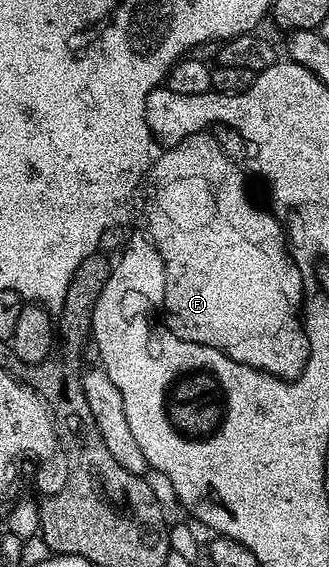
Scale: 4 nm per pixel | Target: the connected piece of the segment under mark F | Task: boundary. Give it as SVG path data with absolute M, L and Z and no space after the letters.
M213 136L189 137L183 139L179 150L175 154L169 154L163 158L159 166L155 166L153 176L153 227L152 234L159 242L159 248L166 258L167 272L167 316L161 321L169 332L173 332L183 342L201 344L209 348L217 348L230 362L239 362L242 366L251 366L255 370L262 370L264 375L273 378L290 380L299 378L305 372L307 361L311 355L307 332L303 329L301 311L305 301L305 276L299 270L295 259L291 257L289 238L285 233L285 227L278 217L270 209L262 210L253 199L247 195L247 182L239 171L240 163L224 152L221 144Z

